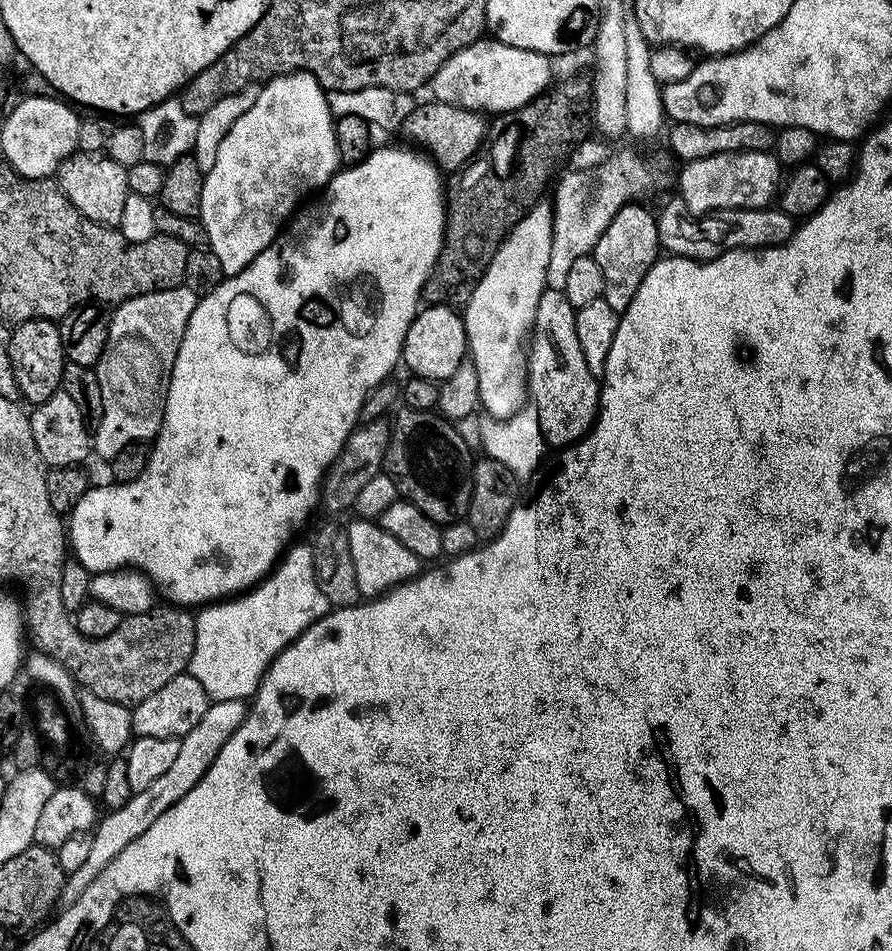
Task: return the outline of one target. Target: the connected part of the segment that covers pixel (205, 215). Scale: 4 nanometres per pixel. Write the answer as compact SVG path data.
M309 72L273 76L261 88L264 89L255 93L250 110L228 128L226 138L222 138L218 146L214 166L204 174L198 219L208 235L207 247L218 254L225 277L238 275L255 256L262 254L262 250L280 235L289 217L301 207L300 199L311 197L315 188L316 191L323 189L342 164L338 142L334 142L336 121L334 111L328 105L329 93Z

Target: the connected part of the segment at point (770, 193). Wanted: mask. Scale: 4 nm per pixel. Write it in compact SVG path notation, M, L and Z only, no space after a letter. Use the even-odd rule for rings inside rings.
M731 152L718 154L710 158L689 160L680 172L679 199L684 200L686 207L693 213L710 213L717 208L765 208L777 199L778 189L782 184L782 164L772 152Z

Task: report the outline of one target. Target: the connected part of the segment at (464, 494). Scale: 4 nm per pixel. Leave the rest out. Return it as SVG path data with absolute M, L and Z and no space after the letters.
M406 407L399 411L390 420L383 471L396 483L397 493L418 506L418 510L435 524L445 526L463 521L471 502L472 474L467 456L470 449L460 437L459 427L435 411L423 412Z

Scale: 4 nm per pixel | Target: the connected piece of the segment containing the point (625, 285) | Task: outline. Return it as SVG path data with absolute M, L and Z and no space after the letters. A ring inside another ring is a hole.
M631 202L622 206L595 246L591 255L602 270L604 283L603 298L612 310L622 313L630 302L634 302L634 294L638 294L638 286L642 286L642 278L656 265L661 255L662 247L659 242L657 217L643 203Z

